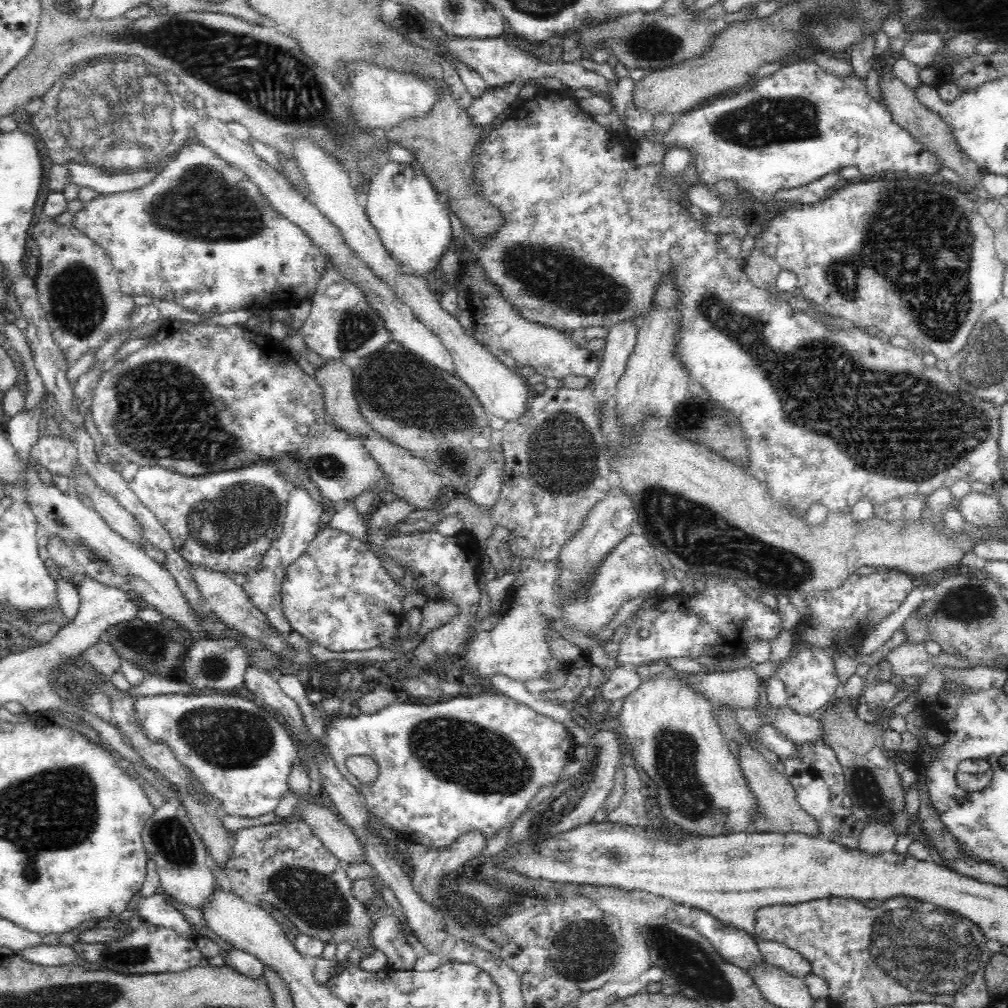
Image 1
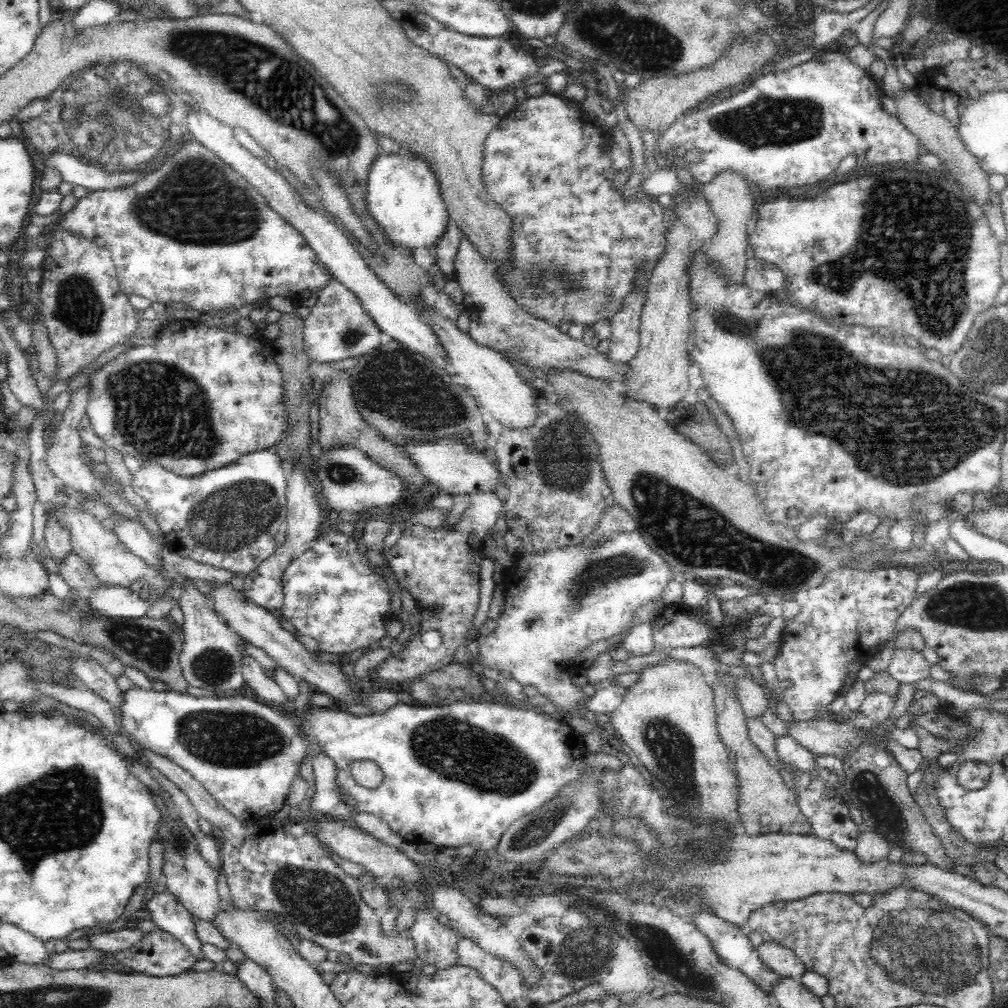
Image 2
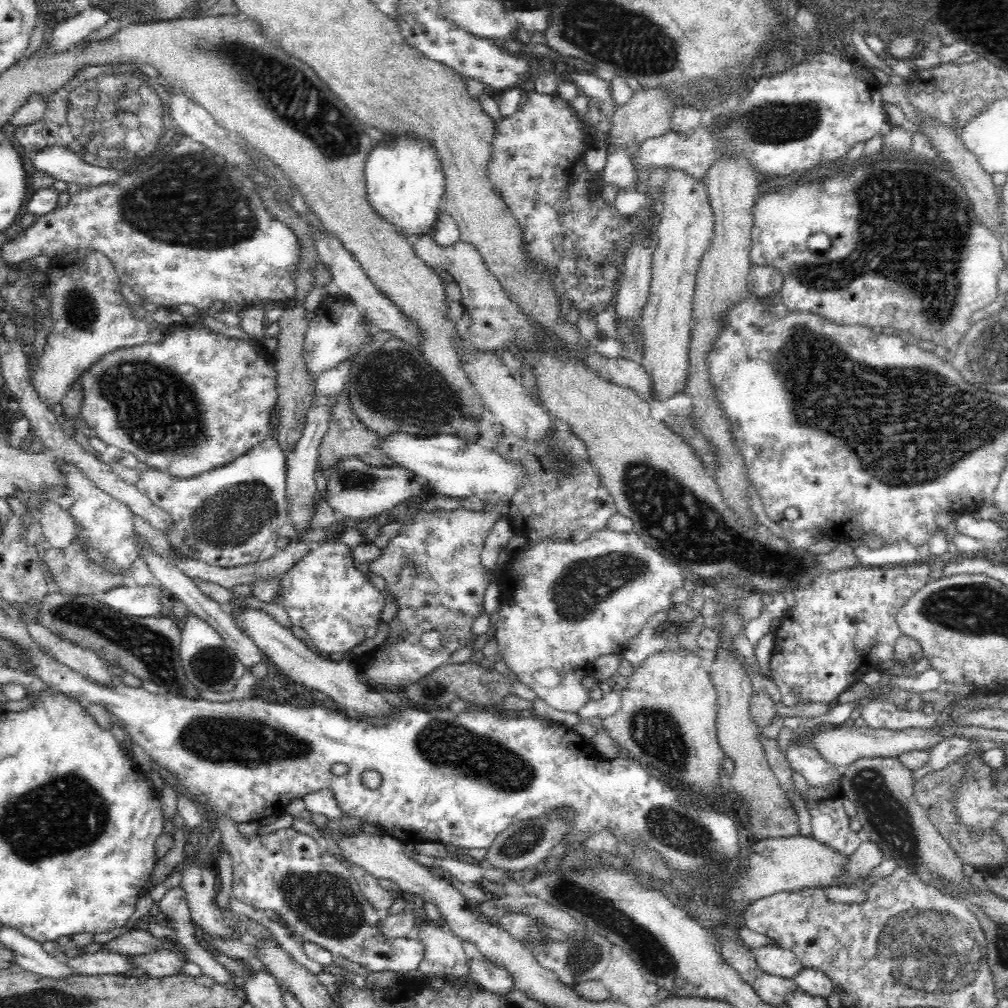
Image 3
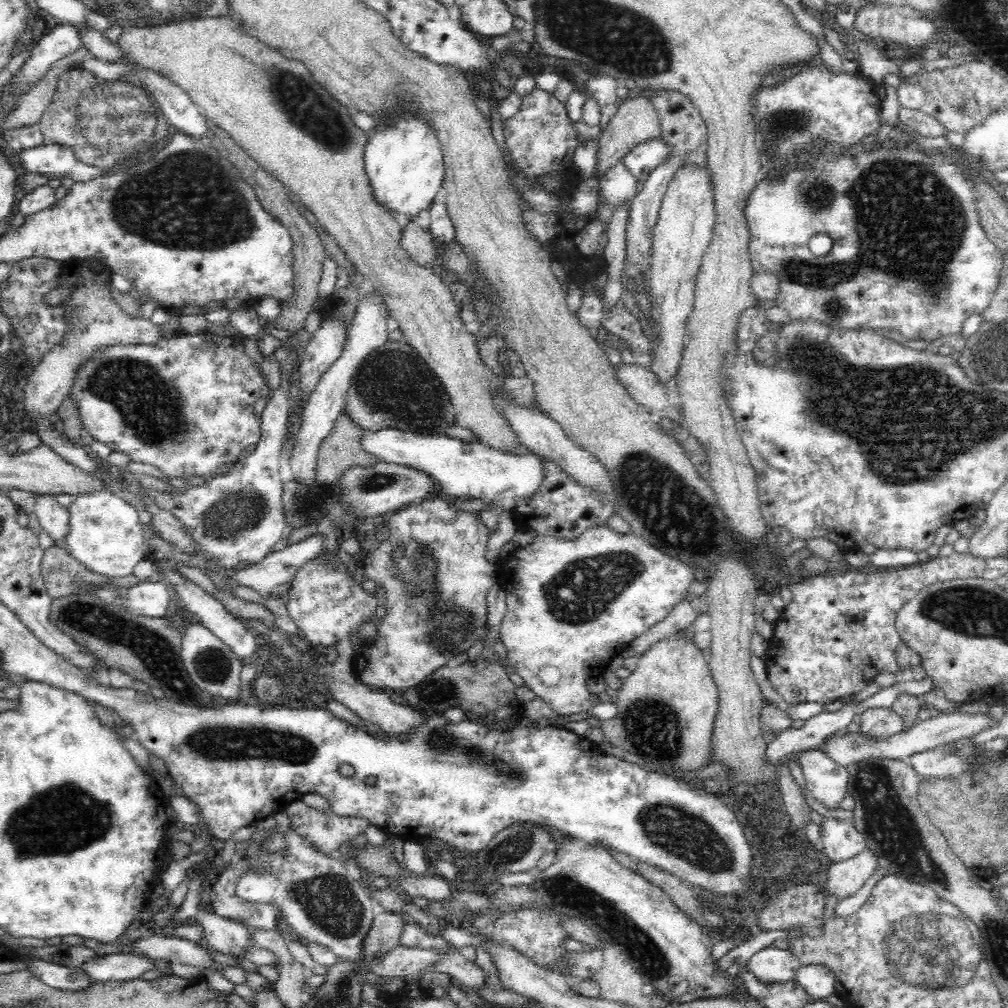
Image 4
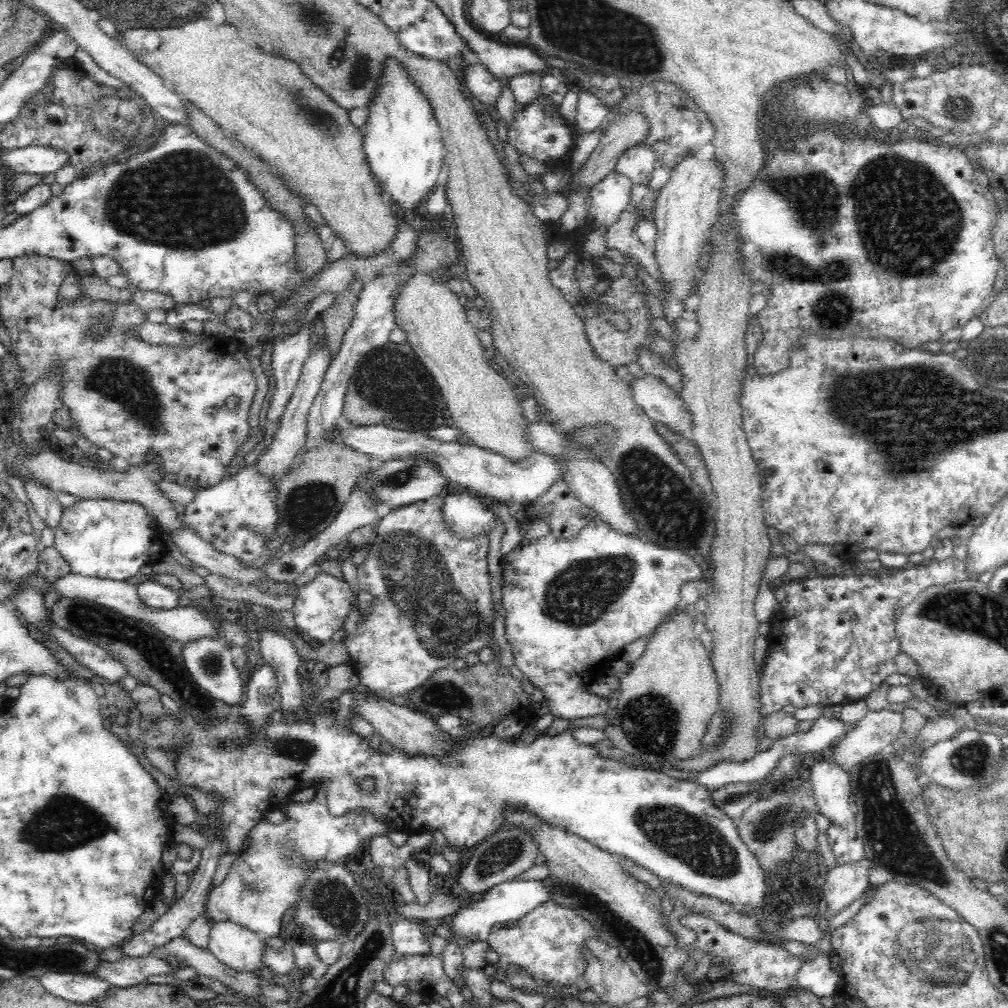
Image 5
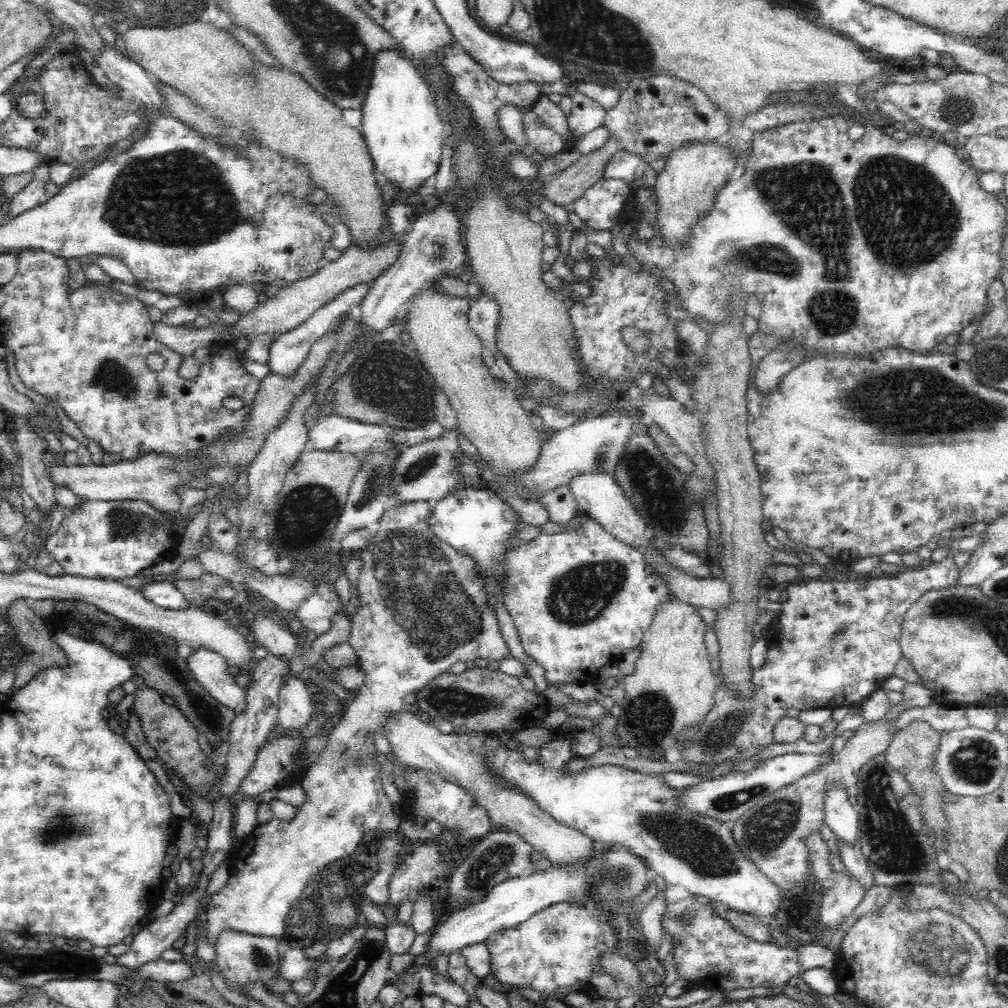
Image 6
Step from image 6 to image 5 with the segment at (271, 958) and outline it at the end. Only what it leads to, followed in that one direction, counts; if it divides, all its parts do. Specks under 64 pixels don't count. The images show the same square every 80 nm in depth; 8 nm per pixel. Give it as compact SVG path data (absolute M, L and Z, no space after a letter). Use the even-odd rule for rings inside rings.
M232 922L210 923L210 926L209 950L223 966L237 973L252 973L255 969L258 971L265 969L262 955L266 949L270 948L267 946L267 937Z

